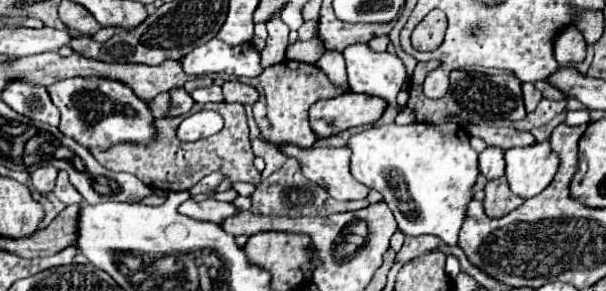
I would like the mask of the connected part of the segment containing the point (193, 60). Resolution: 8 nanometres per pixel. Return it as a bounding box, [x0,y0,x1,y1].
[180,39,264,77]

